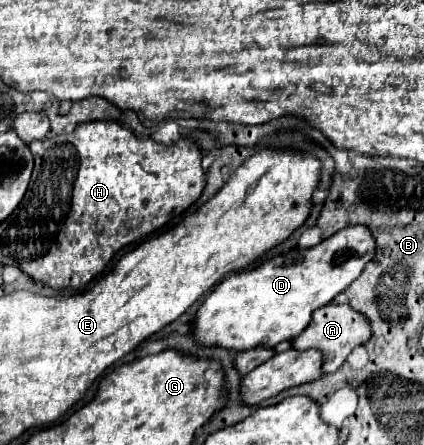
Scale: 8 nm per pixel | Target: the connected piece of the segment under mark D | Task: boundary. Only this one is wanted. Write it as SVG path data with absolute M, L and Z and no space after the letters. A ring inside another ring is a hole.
M350 225L334 233L332 237L320 241L310 249L292 249L288 253L276 255L262 261L252 269L242 269L228 275L222 283L204 299L194 315L194 327L190 329L194 341L204 347L222 347L230 351L248 351L254 347L274 347L280 341L290 341L298 337L316 309L328 305L338 293L342 293L364 269L364 265L374 257L374 237L364 225Z

